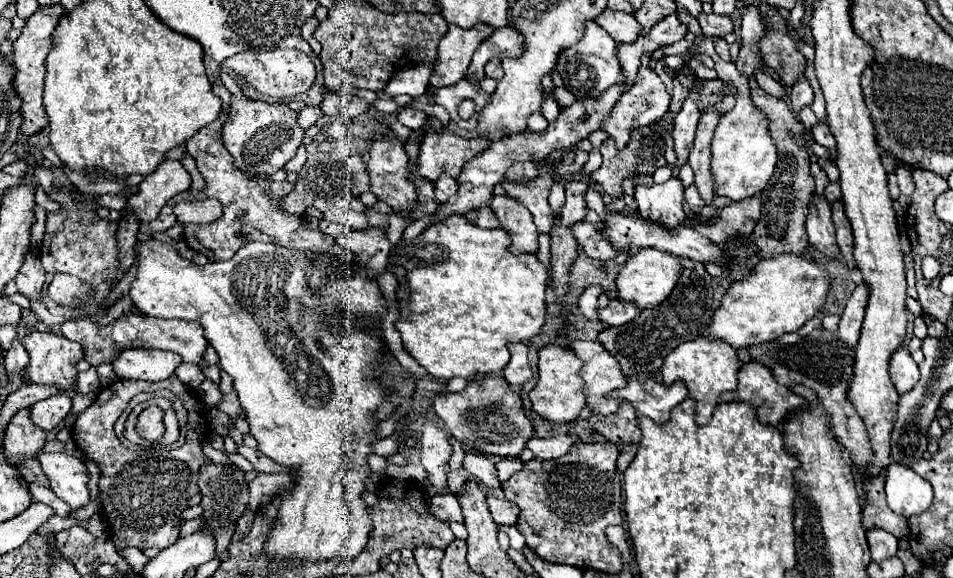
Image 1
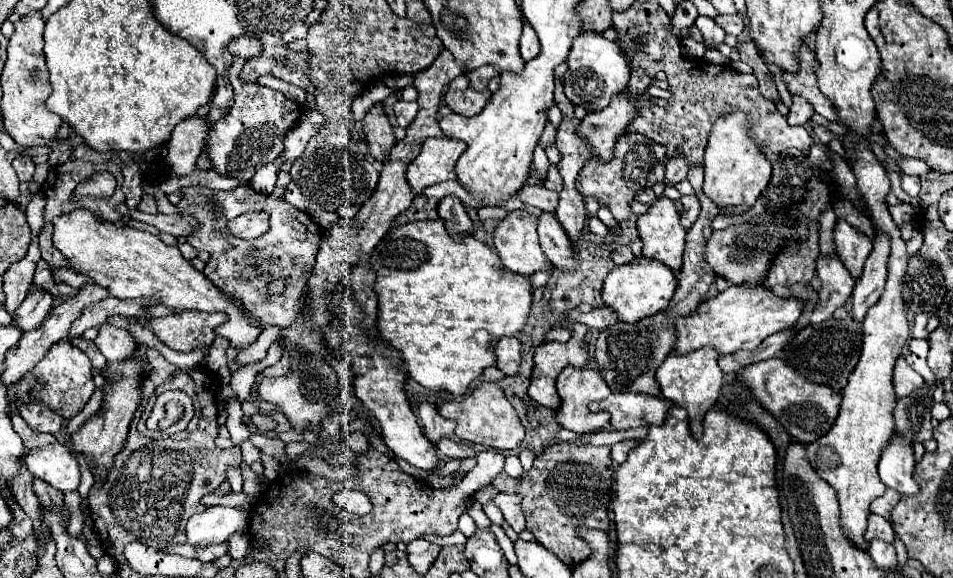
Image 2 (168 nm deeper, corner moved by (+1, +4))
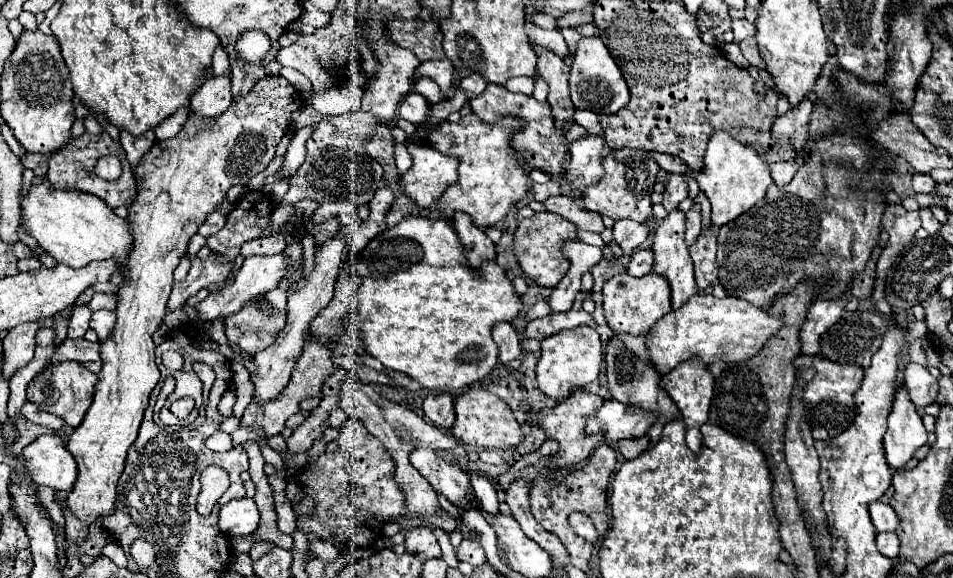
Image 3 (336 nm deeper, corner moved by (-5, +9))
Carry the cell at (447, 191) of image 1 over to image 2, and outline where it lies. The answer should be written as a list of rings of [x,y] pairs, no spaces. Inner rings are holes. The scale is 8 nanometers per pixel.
[[[446,196],[438,206],[438,214],[454,240],[462,240],[464,236],[470,236],[474,232],[472,220],[468,218],[462,202],[456,196]]]

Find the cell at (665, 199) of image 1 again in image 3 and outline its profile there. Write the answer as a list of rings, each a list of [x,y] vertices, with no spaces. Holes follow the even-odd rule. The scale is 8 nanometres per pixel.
[[[680,209],[670,211],[656,227],[652,229],[652,253],[654,253],[654,267],[652,271],[666,277],[672,289],[672,309],[678,309],[684,305],[686,299],[698,293],[694,283],[694,267],[688,253],[688,247],[684,243],[684,213]]]

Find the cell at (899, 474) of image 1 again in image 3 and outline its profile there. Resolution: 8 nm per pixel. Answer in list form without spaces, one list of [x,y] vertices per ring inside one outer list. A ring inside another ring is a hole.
[[[900,387],[894,397],[894,405],[888,415],[888,431],[884,435],[884,451],[890,469],[900,471],[926,443],[926,435],[920,413],[908,399],[906,389]]]

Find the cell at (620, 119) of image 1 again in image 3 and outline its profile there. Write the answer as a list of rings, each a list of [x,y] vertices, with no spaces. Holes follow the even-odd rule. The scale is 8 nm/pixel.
[[[588,133],[570,145],[570,165],[566,169],[566,181],[572,191],[584,191],[588,183],[596,183],[604,177],[602,167],[604,135]]]

